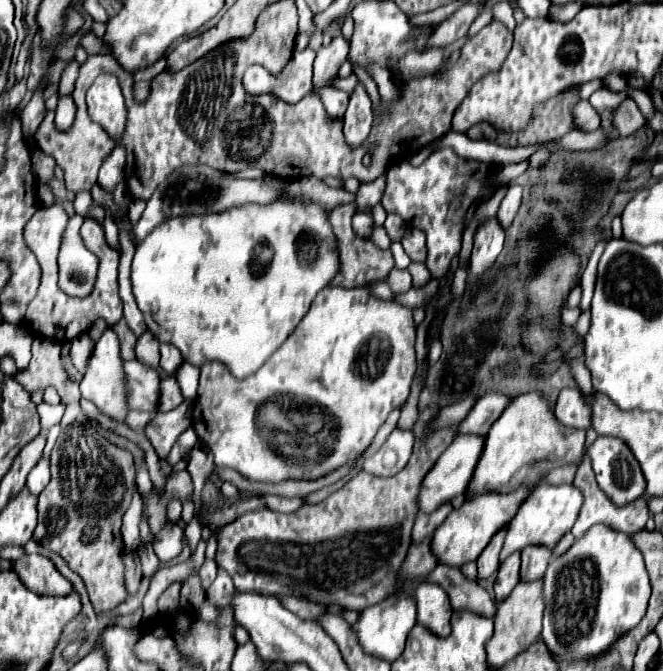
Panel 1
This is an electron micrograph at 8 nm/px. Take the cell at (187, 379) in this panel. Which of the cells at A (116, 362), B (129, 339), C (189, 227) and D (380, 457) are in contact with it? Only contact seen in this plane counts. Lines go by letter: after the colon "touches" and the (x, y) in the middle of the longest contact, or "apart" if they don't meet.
A: apart
B: apart
C: touches (192, 364)
D: apart

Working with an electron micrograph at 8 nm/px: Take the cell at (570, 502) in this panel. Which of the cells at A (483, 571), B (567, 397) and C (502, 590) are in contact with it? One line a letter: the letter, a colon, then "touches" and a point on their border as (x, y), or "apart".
A: touches (502, 545)
B: apart
C: touches (510, 554)

